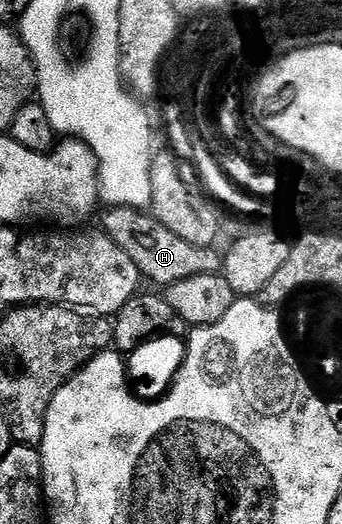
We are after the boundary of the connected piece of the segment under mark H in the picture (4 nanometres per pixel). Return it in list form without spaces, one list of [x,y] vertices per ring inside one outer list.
[[[113,206],[104,209],[103,223],[101,229],[104,234],[108,234],[117,244],[117,248],[122,248],[125,253],[137,264],[140,275],[151,282],[156,282],[159,288],[166,288],[177,284],[177,280],[189,280],[189,276],[205,276],[206,274],[217,274],[223,269],[223,254],[215,246],[198,246],[189,244],[189,240],[181,240],[177,232],[169,232],[165,224],[161,224],[150,213],[142,210],[134,210],[128,206]]]

